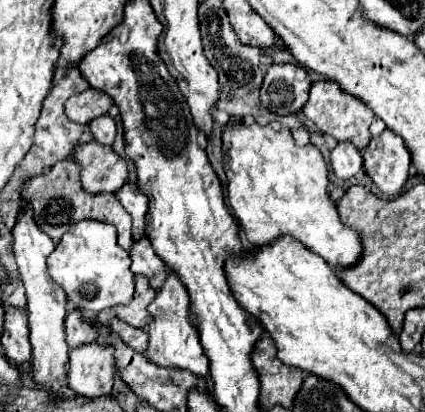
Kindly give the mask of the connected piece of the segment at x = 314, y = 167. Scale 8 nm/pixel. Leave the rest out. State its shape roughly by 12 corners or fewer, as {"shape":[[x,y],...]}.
{"shape":[[225,127],[229,205],[251,245],[289,235],[355,267],[317,147]]}

